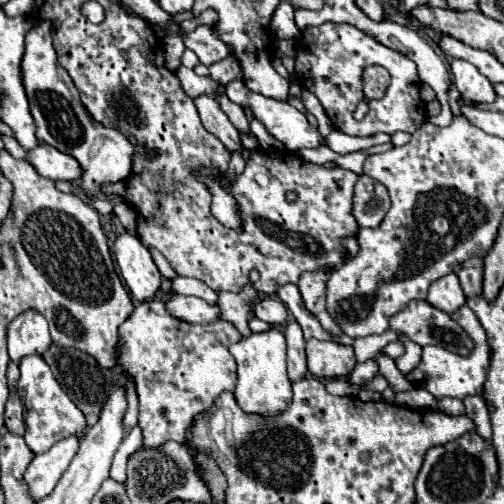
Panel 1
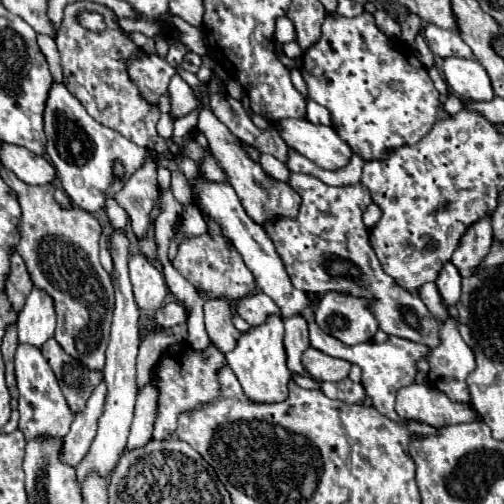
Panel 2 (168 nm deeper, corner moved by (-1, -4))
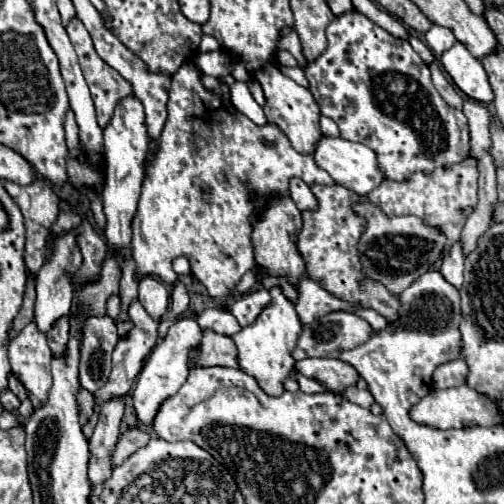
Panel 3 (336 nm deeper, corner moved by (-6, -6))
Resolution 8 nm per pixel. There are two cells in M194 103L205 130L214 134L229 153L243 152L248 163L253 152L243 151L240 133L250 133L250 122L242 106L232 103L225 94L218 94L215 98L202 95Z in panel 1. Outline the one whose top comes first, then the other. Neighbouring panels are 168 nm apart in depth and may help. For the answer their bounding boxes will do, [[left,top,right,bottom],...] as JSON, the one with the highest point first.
[[215,94,250,133],[194,95,253,163]]

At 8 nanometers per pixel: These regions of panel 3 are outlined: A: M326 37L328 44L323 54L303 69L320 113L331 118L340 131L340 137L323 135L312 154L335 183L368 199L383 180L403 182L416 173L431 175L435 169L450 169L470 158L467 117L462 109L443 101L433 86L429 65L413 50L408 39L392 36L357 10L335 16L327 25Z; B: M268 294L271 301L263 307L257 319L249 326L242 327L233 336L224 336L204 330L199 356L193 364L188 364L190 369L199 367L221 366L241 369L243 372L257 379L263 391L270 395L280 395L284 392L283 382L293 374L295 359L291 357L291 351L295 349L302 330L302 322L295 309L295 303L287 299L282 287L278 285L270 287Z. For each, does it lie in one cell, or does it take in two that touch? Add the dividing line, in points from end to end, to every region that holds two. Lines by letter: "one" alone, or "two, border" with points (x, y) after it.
A: two, border (339, 137), (368, 145), (374, 151), (378, 166), (386, 178)
B: two, border (230, 336), (237, 351), (237, 361), (240, 368)

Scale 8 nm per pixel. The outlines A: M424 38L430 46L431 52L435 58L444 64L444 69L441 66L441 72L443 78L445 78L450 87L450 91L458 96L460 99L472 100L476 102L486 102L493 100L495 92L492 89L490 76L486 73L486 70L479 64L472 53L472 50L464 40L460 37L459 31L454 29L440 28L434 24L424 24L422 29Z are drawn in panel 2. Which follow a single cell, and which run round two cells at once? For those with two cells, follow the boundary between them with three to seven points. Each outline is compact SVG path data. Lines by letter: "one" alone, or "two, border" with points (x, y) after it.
A: two, border (441, 61), (448, 56), (476, 61)

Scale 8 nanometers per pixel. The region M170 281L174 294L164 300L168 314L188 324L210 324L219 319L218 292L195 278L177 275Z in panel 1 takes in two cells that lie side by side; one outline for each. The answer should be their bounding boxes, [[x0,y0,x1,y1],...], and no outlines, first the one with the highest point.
[[171,276,218,303],[165,294,219,324]]

